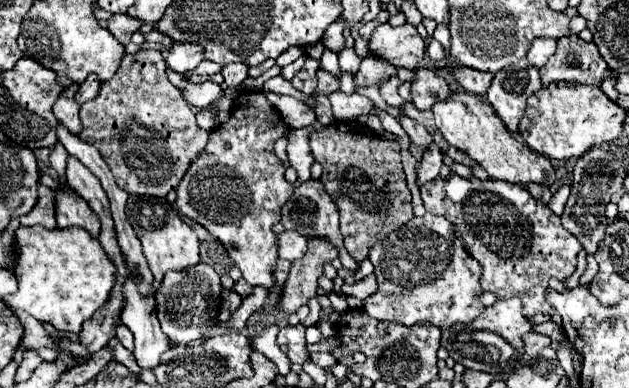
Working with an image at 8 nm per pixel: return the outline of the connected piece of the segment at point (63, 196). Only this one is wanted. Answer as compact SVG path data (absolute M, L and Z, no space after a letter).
M74 192L56 194L56 220L58 220L58 228L78 226L92 232L92 238L98 238L98 232L100 232L98 216Z

